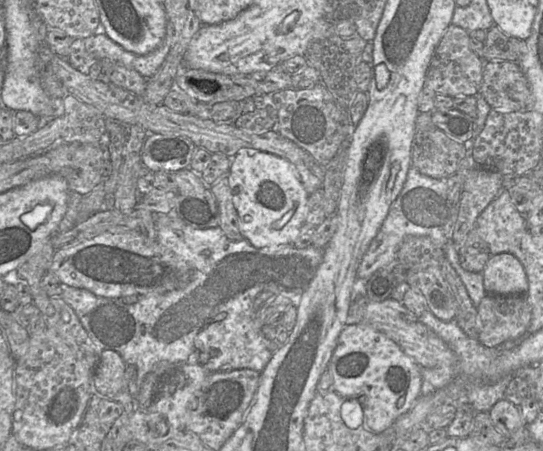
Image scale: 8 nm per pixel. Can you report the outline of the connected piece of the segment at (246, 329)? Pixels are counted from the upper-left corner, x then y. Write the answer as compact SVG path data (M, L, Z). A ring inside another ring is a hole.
M175 208L166 214L156 214L155 224L158 243L169 249L190 266L191 280L189 283L183 287L164 293L148 293L139 295L138 301L134 304L125 304L120 298L100 297L87 289L72 287L64 283L62 283L62 294L60 297L74 310L75 314L79 318L81 324L95 345L99 346L101 349L114 350L121 355L127 365L135 365L137 369L137 390L141 387L146 375L152 372L155 368L168 368L168 370L171 370L174 366L186 361L196 361L210 372L231 371L247 368L260 373L270 361L273 353L271 353L264 344L266 339L261 333L261 327L263 325L260 321L258 321L257 313L255 313L255 308L253 307L255 297L259 292L268 290L273 294L279 294L290 298L292 305L296 307L301 295L307 289L308 285L316 274L319 264L322 261L323 248L316 248L314 246L296 248L291 244L272 245L257 248L250 244L247 239L242 239L239 241L230 240L219 226L206 229L194 228L186 224L180 217L178 217Z

